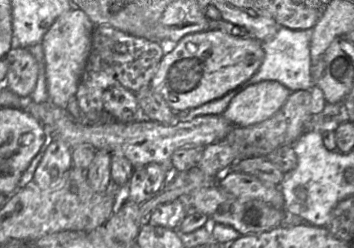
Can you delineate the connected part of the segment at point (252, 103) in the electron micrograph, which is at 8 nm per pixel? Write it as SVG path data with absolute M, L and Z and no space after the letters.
M263 81L240 91L222 116L235 127L247 127L272 117L291 91L277 81Z

